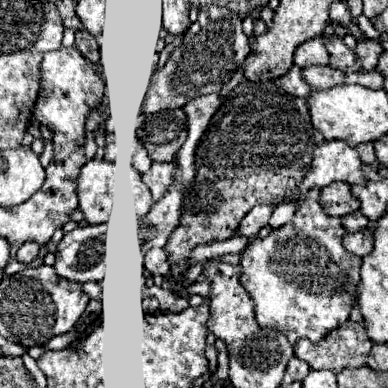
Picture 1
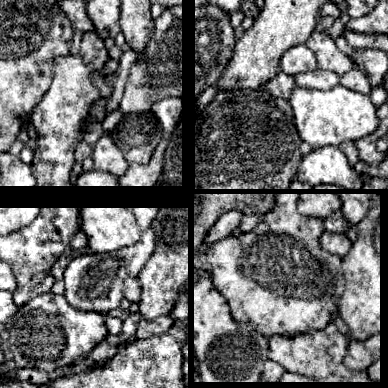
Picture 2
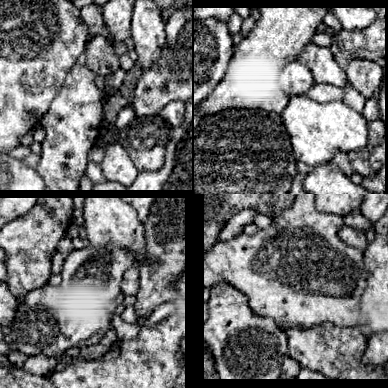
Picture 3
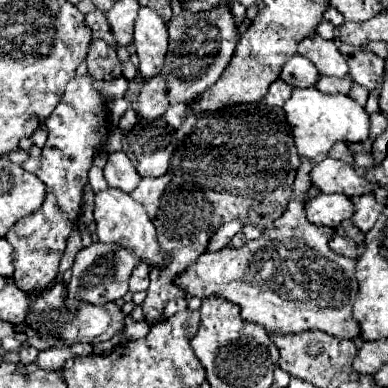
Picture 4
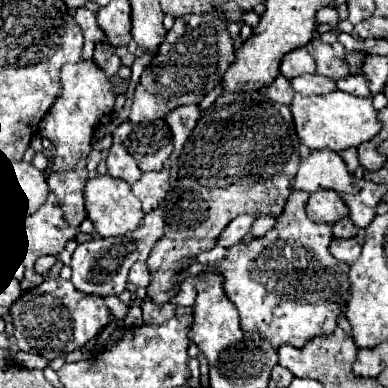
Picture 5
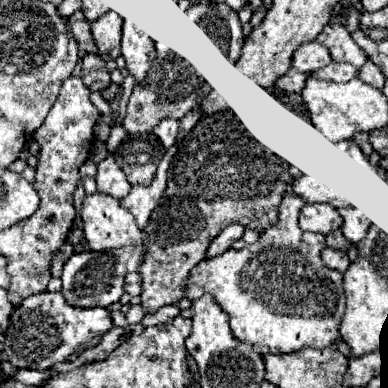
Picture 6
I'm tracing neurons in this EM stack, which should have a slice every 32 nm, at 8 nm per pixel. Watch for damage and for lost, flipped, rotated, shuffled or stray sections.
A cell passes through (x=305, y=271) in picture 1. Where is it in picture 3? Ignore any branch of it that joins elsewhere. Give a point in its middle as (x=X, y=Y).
(x=298, y=272)

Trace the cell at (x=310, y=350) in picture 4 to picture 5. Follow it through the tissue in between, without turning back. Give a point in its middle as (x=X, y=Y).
(x=329, y=359)

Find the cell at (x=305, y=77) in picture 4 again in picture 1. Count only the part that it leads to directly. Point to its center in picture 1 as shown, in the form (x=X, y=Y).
(x=313, y=53)

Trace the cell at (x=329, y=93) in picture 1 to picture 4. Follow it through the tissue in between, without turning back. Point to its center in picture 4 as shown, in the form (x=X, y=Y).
(x=318, y=120)

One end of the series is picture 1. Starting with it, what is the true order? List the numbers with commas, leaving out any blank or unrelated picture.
1, 5, 2, 6, 3, 4

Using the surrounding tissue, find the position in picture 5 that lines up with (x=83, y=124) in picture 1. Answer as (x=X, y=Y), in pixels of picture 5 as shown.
(x=88, y=136)

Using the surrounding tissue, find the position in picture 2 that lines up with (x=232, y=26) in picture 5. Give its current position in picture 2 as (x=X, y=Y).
(x=233, y=20)

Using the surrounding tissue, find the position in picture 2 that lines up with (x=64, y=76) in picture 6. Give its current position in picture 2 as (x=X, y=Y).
(x=61, y=58)

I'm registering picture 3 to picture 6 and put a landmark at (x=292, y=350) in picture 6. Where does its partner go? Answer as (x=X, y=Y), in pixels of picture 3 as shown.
(x=313, y=326)

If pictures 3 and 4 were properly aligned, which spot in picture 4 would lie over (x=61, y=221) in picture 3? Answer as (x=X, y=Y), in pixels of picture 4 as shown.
(x=70, y=217)

